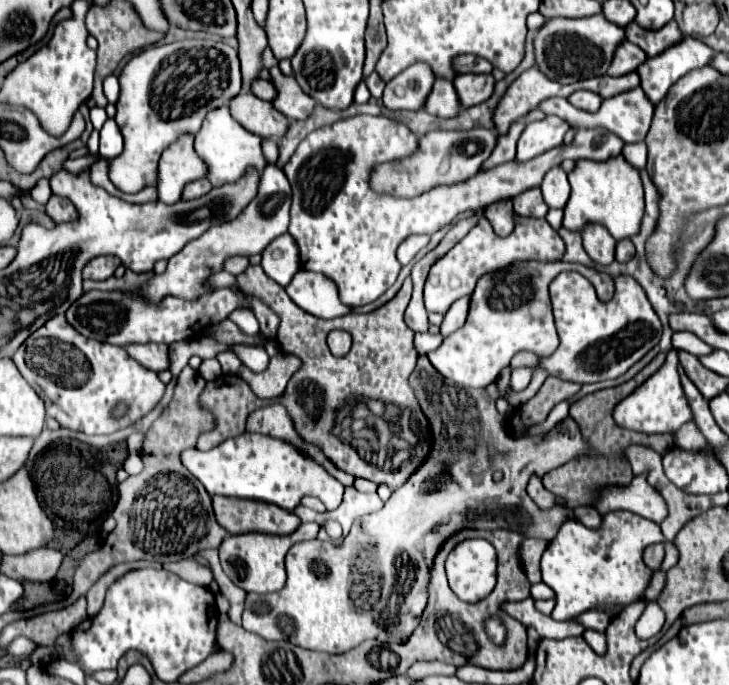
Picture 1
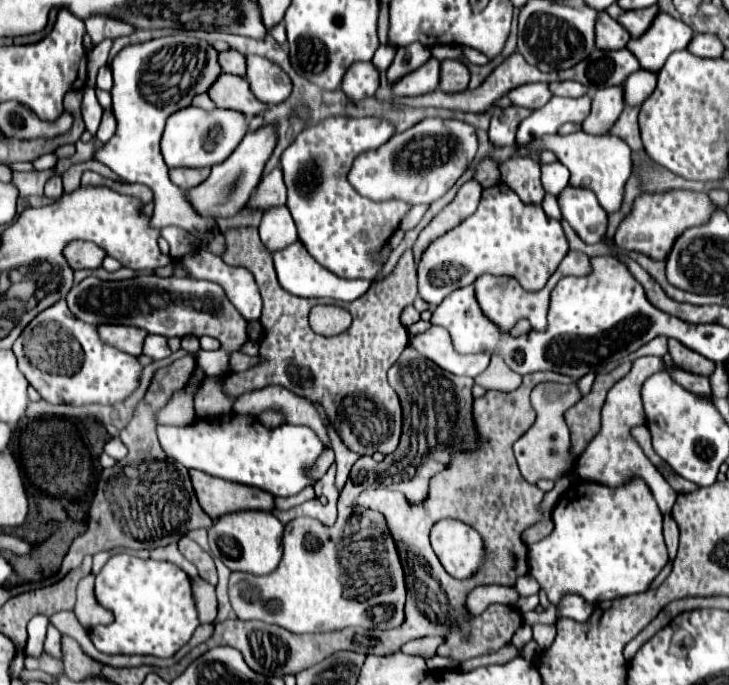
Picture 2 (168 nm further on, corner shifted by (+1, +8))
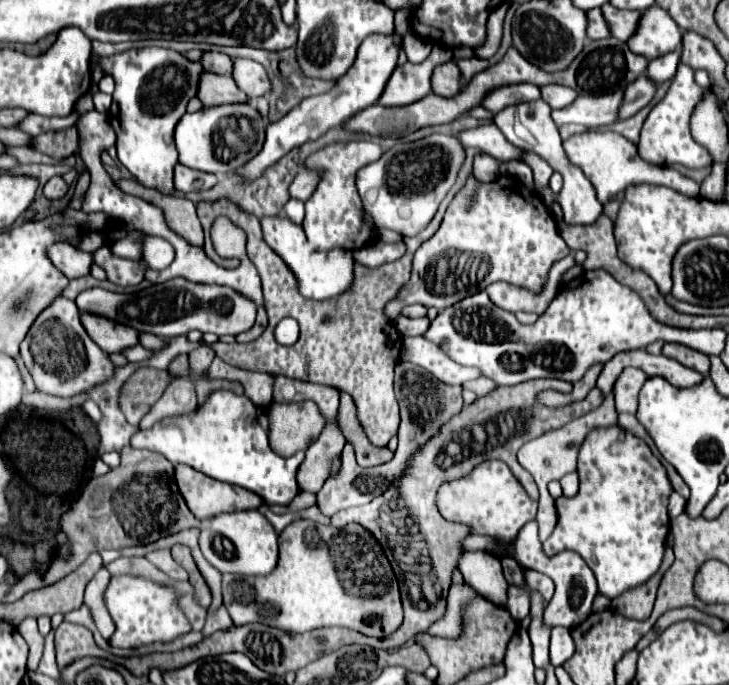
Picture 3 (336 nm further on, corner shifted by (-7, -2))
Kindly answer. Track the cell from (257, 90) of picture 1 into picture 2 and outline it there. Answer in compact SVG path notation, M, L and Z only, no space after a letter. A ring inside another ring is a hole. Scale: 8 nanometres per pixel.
M229 50L229 52L221 52L219 60L221 60L223 72L245 78L245 56L243 54L239 54L237 50Z

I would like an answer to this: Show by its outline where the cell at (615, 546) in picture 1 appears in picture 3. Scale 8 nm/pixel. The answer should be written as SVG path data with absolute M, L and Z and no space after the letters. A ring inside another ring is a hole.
M617 424L589 432L581 444L577 470L579 492L571 498L555 498L557 524L543 548L549 556L561 550L579 552L593 570L599 592L615 598L657 572L669 534L667 504L673 486L649 446Z

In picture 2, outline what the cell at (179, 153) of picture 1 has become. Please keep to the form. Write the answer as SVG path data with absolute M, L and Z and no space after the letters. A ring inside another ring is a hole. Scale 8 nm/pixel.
M195 106L183 108L167 118L161 138L161 154L169 168L213 168L229 158L247 132L245 116L235 110L215 110L213 114Z

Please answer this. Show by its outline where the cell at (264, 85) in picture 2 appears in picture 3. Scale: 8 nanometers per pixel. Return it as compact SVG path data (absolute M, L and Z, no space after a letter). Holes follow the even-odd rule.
M235 58L233 60L233 80L235 84L249 96L249 98L257 98L263 94L269 94L271 84L267 78L265 68L261 68L261 64L247 60L247 58Z

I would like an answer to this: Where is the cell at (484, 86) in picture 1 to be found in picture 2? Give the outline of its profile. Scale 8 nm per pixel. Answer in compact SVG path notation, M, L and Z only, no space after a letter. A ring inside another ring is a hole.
M443 60L441 62L441 84L439 90L445 94L457 94L467 90L471 80L469 68L459 60Z

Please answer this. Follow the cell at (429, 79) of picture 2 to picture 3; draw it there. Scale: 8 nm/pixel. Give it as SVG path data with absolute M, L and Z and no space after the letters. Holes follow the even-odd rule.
M433 44L433 50L425 62L421 64L405 62L393 70L389 84L385 84L385 92L377 102L381 106L405 106L413 104L415 100L421 100L431 92L433 68L447 60L451 60L451 50L437 48L437 44Z

